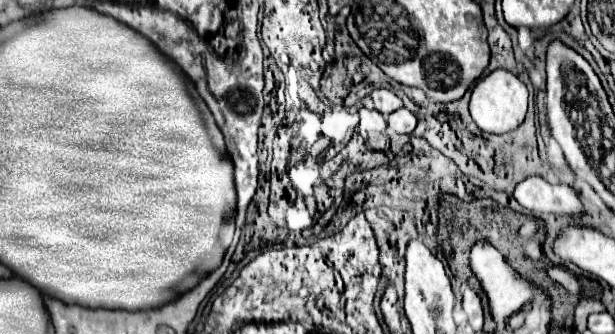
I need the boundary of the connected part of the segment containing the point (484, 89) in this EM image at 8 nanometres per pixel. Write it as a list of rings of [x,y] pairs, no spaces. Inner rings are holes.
[[[494,70],[486,78],[478,80],[470,98],[470,114],[474,122],[484,132],[492,132],[492,134],[504,134],[504,132],[516,130],[524,122],[526,106],[528,106],[526,84],[522,84],[518,76],[514,76],[508,70]],[[516,100],[520,100],[520,106],[516,106],[518,104]]]

